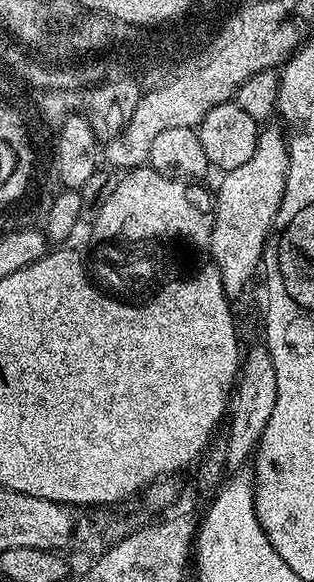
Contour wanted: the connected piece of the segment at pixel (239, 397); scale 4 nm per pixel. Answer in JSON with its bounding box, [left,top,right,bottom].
[226,342,278,472]

